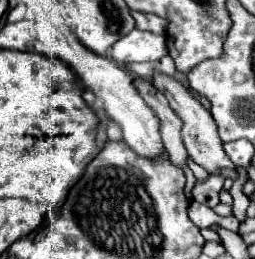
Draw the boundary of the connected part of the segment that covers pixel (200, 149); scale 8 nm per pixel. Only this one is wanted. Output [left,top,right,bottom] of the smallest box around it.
[154,73,238,175]

